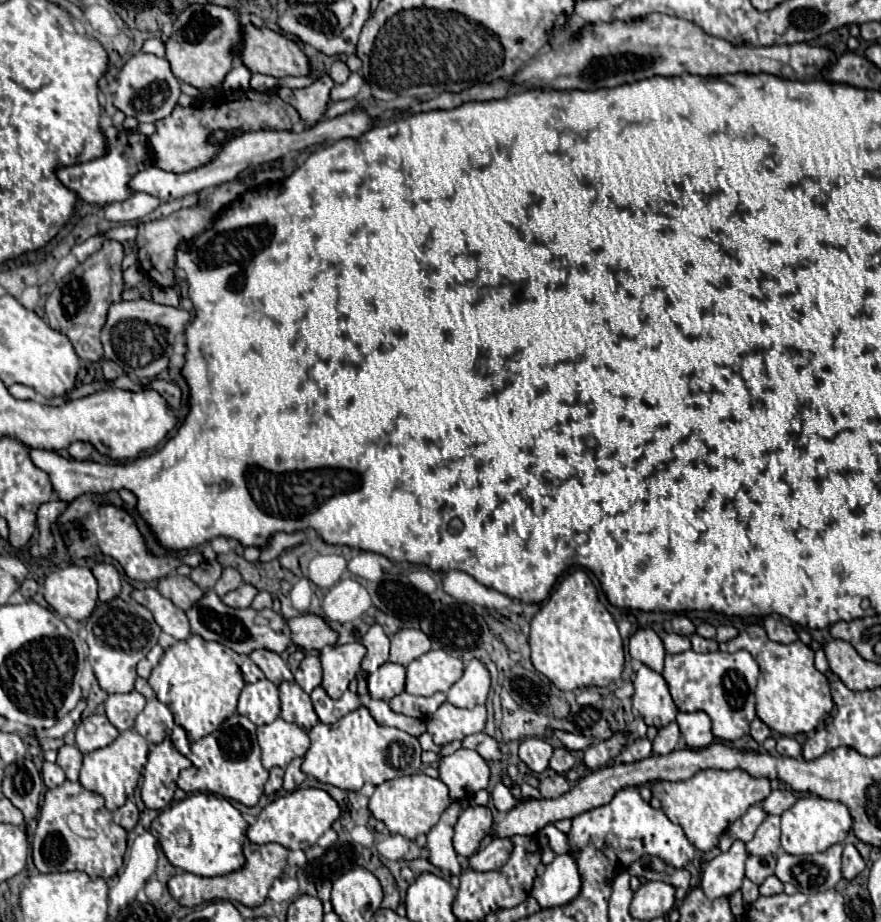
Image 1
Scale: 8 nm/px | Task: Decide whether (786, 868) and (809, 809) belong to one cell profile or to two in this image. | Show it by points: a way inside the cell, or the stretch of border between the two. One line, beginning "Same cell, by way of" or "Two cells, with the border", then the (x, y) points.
Two cells, with the border (781, 850), (784, 850), (787, 854), (800, 856), (824, 852), (835, 844), (844, 845)

